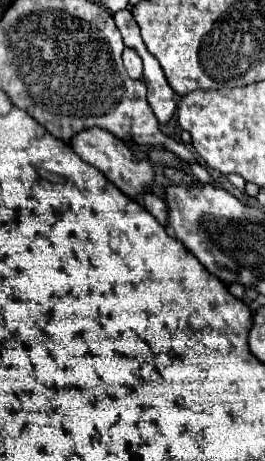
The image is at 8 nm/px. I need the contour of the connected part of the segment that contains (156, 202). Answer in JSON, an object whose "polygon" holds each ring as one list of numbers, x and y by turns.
{"polygon":[[148,193,146,197,142,197,142,201,144,201,146,209,158,219,158,223,166,227,166,225,168,225,168,223,166,223,166,221,168,221,168,213,166,213,166,205,164,205,164,201,158,199,154,193]]}

